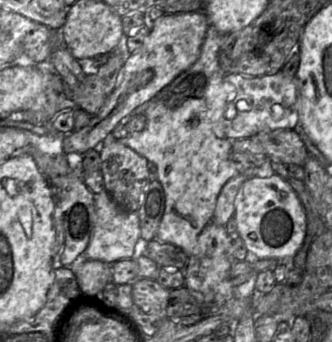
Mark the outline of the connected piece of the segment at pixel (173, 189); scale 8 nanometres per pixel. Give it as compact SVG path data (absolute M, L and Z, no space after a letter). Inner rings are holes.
M209 25L205 36L199 58L149 101L144 113L147 120L144 129L117 139L155 165L157 180L165 195L164 214L155 239L181 248L187 256L195 248L203 228L212 221L221 189L238 174L230 161L234 140L225 135L225 112L232 102L228 102L223 87L223 78L227 74L218 62L223 35ZM176 86L191 86L202 90L202 95L188 98L174 108L155 101L164 100L167 91Z

